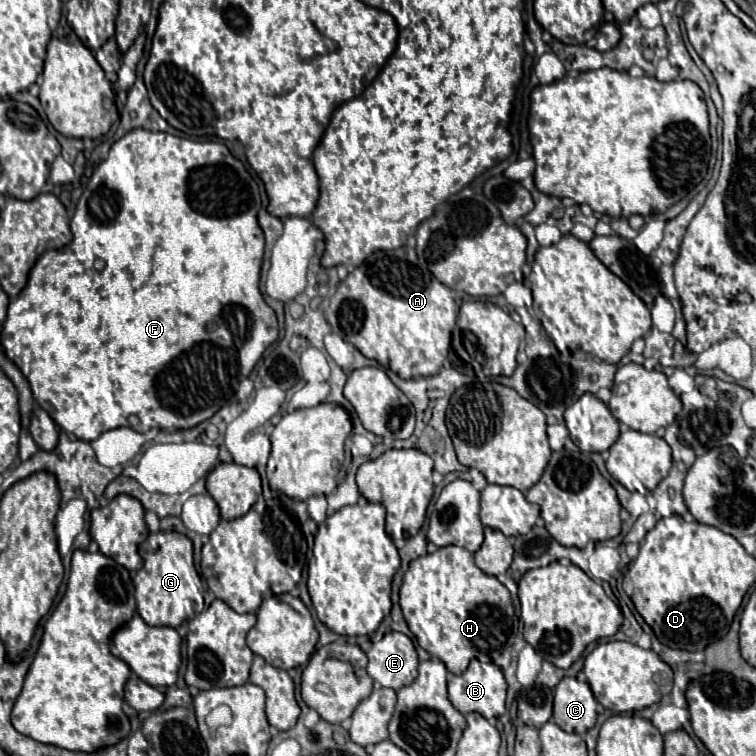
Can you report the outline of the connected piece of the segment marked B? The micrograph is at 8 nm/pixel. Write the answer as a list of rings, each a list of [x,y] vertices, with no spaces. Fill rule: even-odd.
[[[473,660],[463,674],[449,678],[449,700],[461,714],[479,712],[487,720],[495,720],[505,712],[505,696],[507,696],[507,682],[503,678],[501,668],[495,666],[493,662],[481,664],[479,660]]]

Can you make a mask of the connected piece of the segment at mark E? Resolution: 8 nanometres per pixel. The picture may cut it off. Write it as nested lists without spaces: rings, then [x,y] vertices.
[[[389,632],[369,650],[367,674],[375,684],[399,690],[417,678],[417,650],[409,636]]]

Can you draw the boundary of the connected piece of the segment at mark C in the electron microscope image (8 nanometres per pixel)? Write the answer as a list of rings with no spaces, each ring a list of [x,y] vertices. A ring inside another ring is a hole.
[[[563,678],[555,686],[553,720],[565,732],[583,734],[597,722],[597,700],[591,686],[577,678]]]

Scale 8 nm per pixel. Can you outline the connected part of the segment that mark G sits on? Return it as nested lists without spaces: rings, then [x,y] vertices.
[[[157,532],[139,546],[143,568],[135,574],[135,600],[137,612],[149,626],[177,628],[191,616],[205,610],[203,582],[195,570],[193,544],[189,538],[177,532]]]

